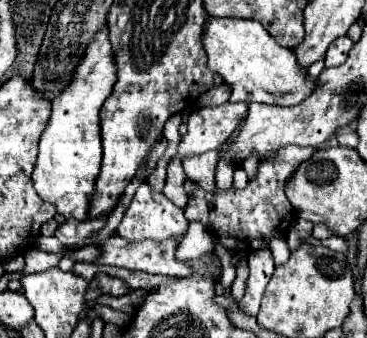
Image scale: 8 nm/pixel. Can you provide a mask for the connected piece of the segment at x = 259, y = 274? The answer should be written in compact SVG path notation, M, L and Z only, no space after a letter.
M257 250L253 254L249 254L249 280L245 286L245 296L239 304L239 310L245 314L257 314L259 310L259 302L263 298L265 286L273 274L275 266L273 266L273 256L269 250Z

